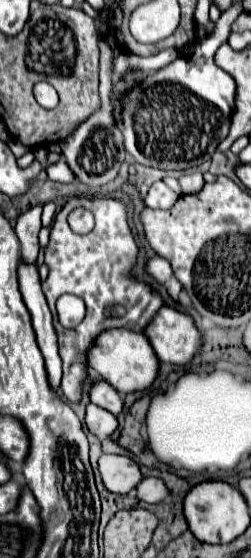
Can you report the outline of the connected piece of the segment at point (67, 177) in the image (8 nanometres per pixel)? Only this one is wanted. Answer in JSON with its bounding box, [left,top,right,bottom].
[46,157,74,183]

